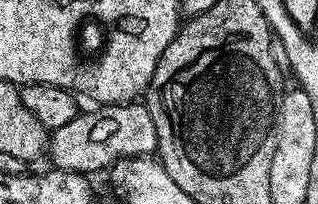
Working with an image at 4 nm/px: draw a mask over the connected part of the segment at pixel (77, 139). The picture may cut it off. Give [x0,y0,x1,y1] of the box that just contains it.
[47,100,156,175]

